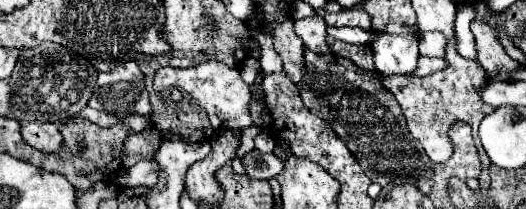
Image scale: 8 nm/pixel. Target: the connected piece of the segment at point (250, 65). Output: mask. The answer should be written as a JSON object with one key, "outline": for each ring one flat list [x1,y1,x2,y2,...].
{"outline":[[249,56,249,58,243,62,243,66,241,66,241,78,243,78,245,84,253,84,253,82,257,80,259,72,261,72,261,64,259,64,259,60,253,58,253,56]]}

